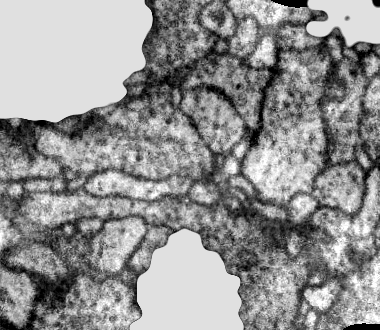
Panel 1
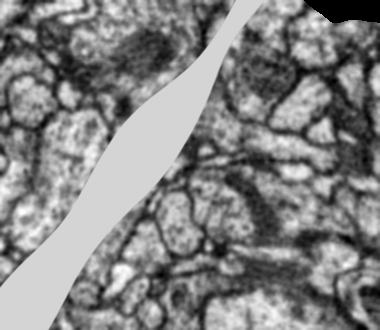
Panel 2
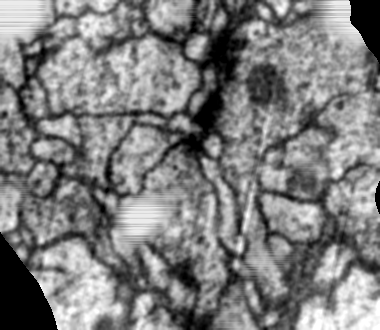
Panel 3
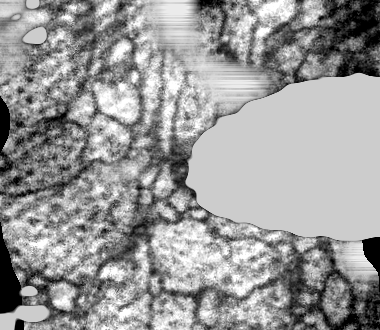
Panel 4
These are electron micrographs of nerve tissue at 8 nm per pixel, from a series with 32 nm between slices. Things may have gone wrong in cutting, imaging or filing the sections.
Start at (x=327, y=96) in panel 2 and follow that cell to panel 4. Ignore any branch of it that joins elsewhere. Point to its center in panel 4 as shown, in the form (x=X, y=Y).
(x=116, y=99)

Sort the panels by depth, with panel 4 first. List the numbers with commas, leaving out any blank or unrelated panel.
4, 1, 3, 2

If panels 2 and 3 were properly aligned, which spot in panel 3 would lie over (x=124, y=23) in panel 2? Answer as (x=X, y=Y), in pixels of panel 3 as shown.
(x=285, y=50)

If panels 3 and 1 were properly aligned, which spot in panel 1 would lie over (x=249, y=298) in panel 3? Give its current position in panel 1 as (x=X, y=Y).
(x=46, y=184)

